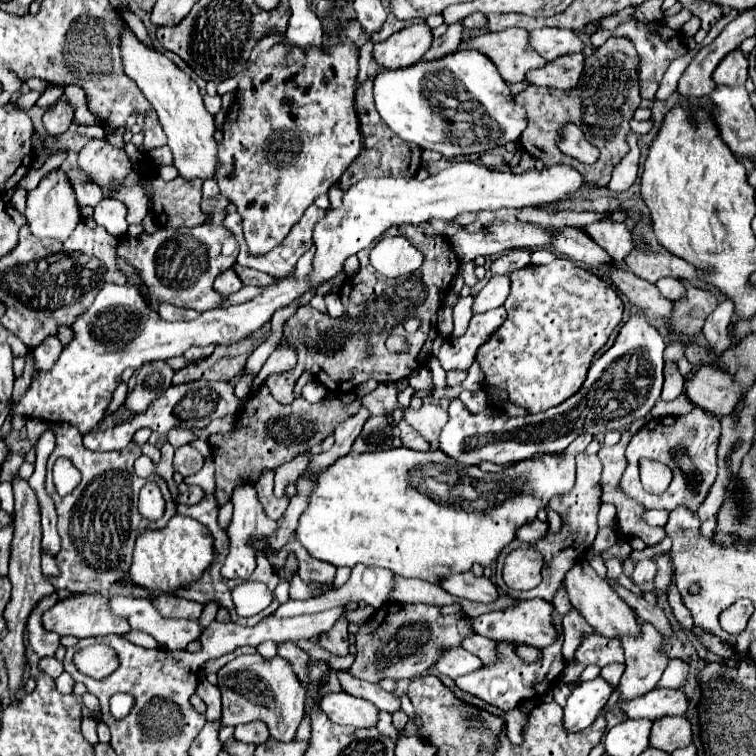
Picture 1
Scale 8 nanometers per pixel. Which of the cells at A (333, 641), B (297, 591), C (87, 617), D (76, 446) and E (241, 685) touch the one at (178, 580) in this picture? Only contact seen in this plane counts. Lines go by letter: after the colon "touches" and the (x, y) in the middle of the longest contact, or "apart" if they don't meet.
A: apart
B: apart
C: apart
D: touches (133, 552)
E: apart

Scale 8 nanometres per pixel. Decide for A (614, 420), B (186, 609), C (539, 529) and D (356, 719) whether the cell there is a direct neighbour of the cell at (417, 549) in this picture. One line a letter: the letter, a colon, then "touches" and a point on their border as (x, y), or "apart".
A: touches (569, 444)
B: apart
C: touches (524, 524)
D: apart

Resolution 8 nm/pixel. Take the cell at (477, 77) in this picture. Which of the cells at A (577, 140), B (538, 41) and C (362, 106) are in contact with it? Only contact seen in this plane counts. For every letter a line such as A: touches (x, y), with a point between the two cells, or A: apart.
A: apart
B: apart
C: touches (386, 123)

